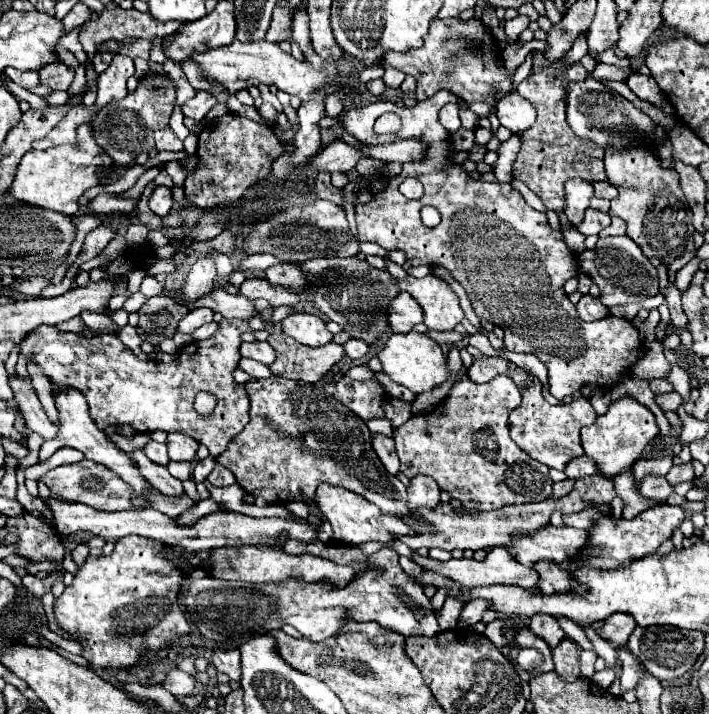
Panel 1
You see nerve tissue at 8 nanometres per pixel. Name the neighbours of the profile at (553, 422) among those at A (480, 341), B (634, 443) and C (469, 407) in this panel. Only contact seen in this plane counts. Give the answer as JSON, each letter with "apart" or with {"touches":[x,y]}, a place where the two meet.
{"A":{"touches":[492,356]},"B":{"touches":[580,434]},"C":{"touches":[509,414]}}

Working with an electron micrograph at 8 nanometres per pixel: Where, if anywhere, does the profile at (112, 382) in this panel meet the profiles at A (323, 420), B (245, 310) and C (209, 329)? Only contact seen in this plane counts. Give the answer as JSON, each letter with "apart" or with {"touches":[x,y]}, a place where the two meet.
{"A":{"touches":[244,426]},"B":{"touches":[235,318]},"C":{"touches":[210,336]}}

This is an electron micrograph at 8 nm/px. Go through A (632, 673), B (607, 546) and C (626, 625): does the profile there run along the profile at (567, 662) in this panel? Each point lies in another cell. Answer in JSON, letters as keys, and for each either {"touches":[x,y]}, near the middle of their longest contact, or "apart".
{"A":"apart","B":"apart","C":"apart"}

